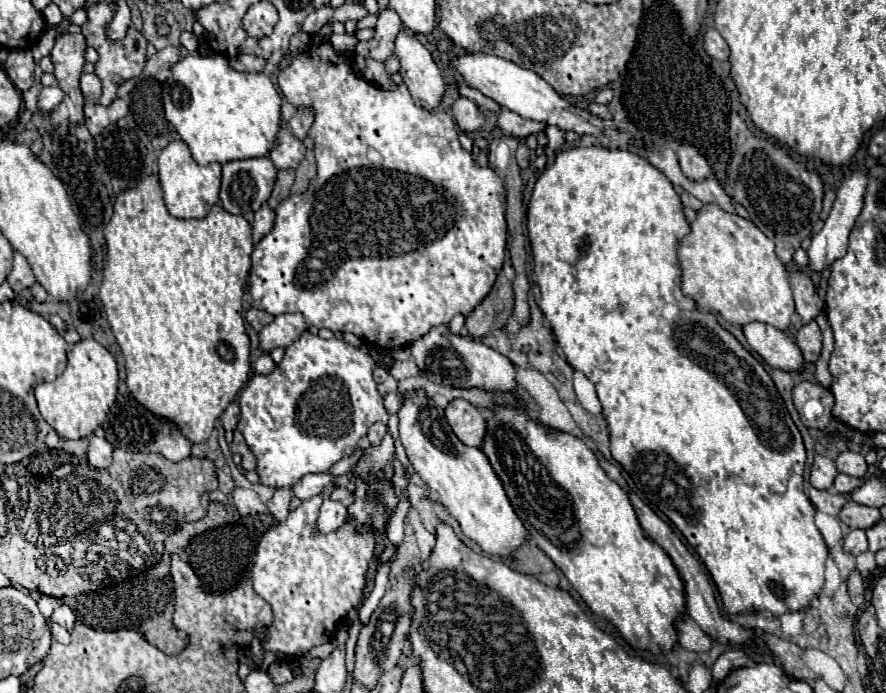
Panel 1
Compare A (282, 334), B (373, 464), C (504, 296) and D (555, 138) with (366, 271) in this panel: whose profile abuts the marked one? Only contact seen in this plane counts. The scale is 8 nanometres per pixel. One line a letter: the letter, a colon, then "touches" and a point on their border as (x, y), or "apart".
A: touches (295, 312)
B: apart
C: touches (488, 291)
D: apart

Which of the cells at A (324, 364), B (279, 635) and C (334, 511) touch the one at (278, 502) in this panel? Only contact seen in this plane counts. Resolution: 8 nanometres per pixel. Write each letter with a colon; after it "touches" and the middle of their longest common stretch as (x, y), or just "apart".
A: touches (283, 487)
B: touches (285, 518)
C: apart

